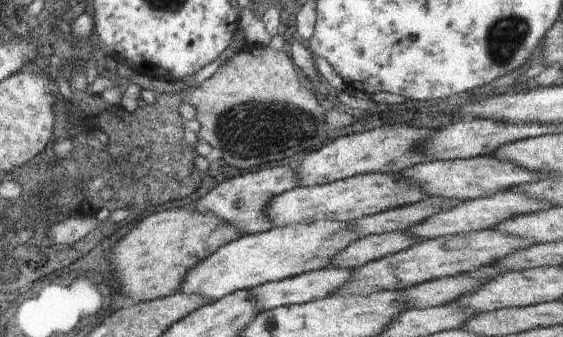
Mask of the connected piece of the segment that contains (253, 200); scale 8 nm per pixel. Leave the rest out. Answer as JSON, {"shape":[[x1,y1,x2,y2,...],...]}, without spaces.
{"shape":[[276,166,276,168,264,168,256,172,244,172,242,176,226,178,219,182,219,186,212,188,206,196,200,200,184,206,188,211,198,213,211,213,220,221,231,225,242,235,262,233,274,228,265,214,267,203,286,191,297,187,297,175,288,166]]}

